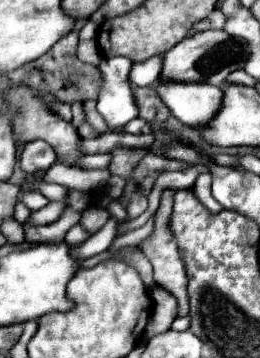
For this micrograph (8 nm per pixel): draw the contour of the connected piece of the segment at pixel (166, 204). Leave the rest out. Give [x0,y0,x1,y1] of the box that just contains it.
[142,194,188,316]

